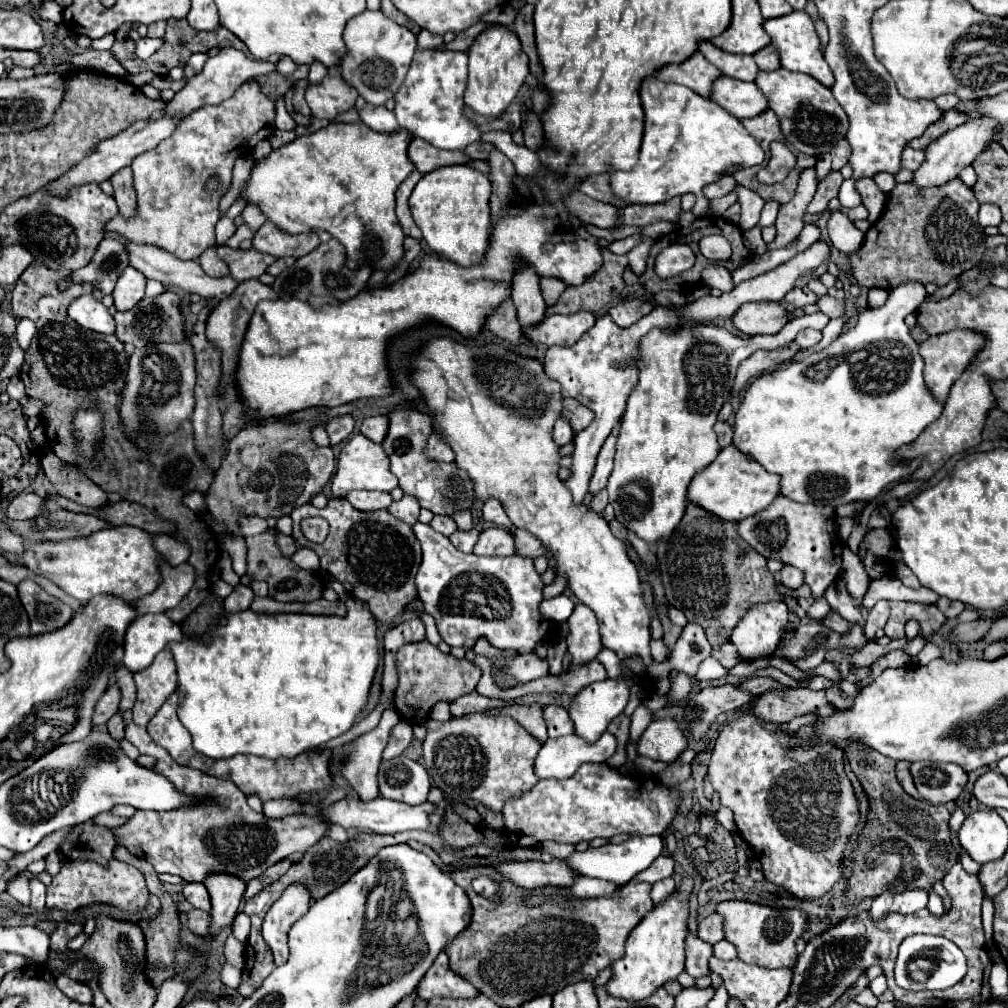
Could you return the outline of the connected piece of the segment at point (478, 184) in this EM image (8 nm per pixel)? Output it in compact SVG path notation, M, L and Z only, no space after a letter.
M466 164L446 166L430 174L424 174L416 188L412 190L410 210L430 250L464 268L482 264L488 248L490 192L492 192L490 180Z

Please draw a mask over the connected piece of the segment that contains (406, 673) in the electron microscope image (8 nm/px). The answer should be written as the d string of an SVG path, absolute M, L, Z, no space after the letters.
M428 640L406 644L398 650L398 690L394 698L394 708L400 718L408 724L418 724L428 718L430 708L440 700L456 700L472 692L482 676L482 672L466 658L454 658L452 654L444 654L438 646L430 644Z

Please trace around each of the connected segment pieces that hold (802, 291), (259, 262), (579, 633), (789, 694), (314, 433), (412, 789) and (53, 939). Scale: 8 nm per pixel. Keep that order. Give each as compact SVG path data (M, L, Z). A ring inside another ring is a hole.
M806 286L794 288L794 290L790 290L790 292L784 296L784 302L786 302L788 306L792 306L792 308L802 308L802 306L806 306L806 304L814 304L816 300L818 300L818 296L816 296L814 292L810 292Z
M218 246L216 254L220 260L224 260L230 268L230 276L234 276L236 282L244 282L250 278L258 278L266 272L266 268L276 260L268 254L256 252L254 248L250 250L234 250L228 246Z
M578 604L572 616L568 618L568 624L570 624L570 630L568 630L566 642L568 642L568 654L572 656L572 662L566 670L570 670L572 666L582 666L588 660L594 660L596 654L602 650L598 622L594 612L588 606Z
M790 688L782 692L764 692L762 698L754 704L754 714L766 722L790 722L796 716L812 714L816 720L828 718L830 712L838 712L826 700L825 690L808 688Z
M316 422L314 428L310 430L310 436L312 436L312 440L314 440L318 446L330 446L330 438L328 438L328 434L326 434L324 424Z
M406 756L382 762L378 784L384 798L400 800L406 804L424 804L432 788L426 768Z
M60 922L58 928L50 936L50 948L60 954L70 954L72 950L68 948L68 942L72 938L76 938L82 930L84 930L84 926L78 922Z

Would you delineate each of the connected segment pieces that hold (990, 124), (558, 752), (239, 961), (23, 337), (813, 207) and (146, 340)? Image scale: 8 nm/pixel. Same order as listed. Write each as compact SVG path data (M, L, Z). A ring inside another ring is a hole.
M984 116L980 118L974 118L974 120L968 120L964 122L962 126L942 134L938 140L934 140L926 150L926 158L924 162L920 164L920 168L914 172L914 178L912 178L912 184L918 186L918 188L932 188L932 186L942 186L946 184L948 180L956 178L958 172L966 166L966 164L972 164L974 158L984 150L984 146L988 146L990 142L996 140L994 132L1000 124L994 122L994 120L986 120Z
M604 732L594 744L586 744L576 734L546 740L534 762L534 774L540 780L568 780L582 762L606 762L616 752L618 740L614 734Z
M228 936L226 940L226 946L224 946L224 956L226 956L226 962L236 966L236 968L244 968L244 944L240 944L234 936Z
M22 318L22 320L18 322L18 344L20 344L24 350L30 346L34 334L36 334L34 322L28 320L28 318Z
M832 170L826 178L822 178L820 184L818 184L818 190L816 190L814 198L812 198L812 202L808 204L808 212L810 212L810 214L824 212L824 210L826 210L826 204L828 204L834 196L838 196L838 190L840 190L840 184L842 184L842 182L844 182L844 178L842 178L842 174L840 174L838 170Z
M164 292L158 298L142 298L132 310L116 312L116 338L122 344L132 344L136 348L146 348L162 342L182 342L184 340L184 318L180 308L180 296L174 292Z

